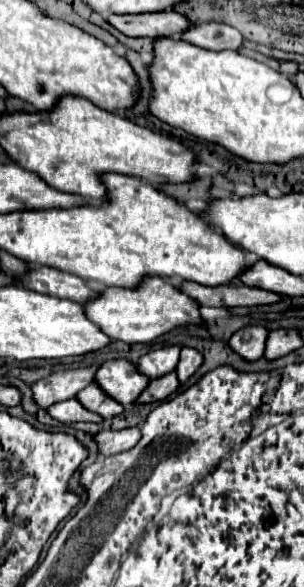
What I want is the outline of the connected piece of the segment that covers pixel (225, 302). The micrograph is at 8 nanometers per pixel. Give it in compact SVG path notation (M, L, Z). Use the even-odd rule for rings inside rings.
M184 282L182 292L186 292L190 298L198 300L202 306L224 306L224 308L236 308L236 306L262 306L262 304L274 304L280 302L282 296L274 292L266 292L262 288L250 288L242 284L228 284L228 286L202 286L196 282Z

